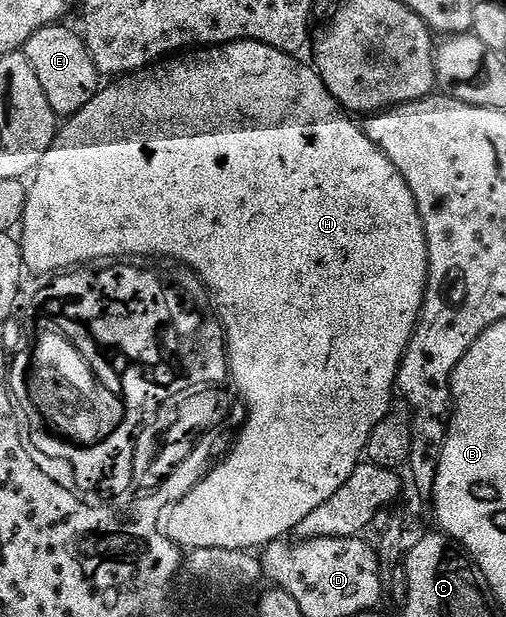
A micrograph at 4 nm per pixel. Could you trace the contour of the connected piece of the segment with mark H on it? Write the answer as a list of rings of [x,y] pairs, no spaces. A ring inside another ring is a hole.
[[[246,39],[236,43],[221,43],[212,48],[211,53],[179,53],[174,57],[164,58],[152,66],[145,67],[133,75],[116,78],[114,81],[108,82],[111,83],[108,87],[106,84],[99,90],[93,97],[93,101],[89,101],[89,105],[85,105],[85,109],[81,109],[77,114],[70,116],[64,122],[67,123],[64,127],[62,124],[61,130],[56,134],[54,145],[49,149],[49,153],[45,153],[38,171],[35,172],[29,183],[25,217],[21,224],[23,261],[28,268],[44,267],[47,271],[59,273],[64,269],[78,268],[80,265],[95,265],[100,261],[119,261],[122,260],[119,259],[122,255],[168,255],[171,259],[180,259],[181,262],[179,263],[184,268],[191,268],[201,278],[207,291],[213,296],[214,302],[216,299],[219,302],[220,309],[223,310],[221,324],[226,331],[229,375],[235,378],[235,387],[240,391],[238,394],[247,405],[247,422],[238,432],[226,458],[216,462],[194,489],[187,496],[175,501],[170,510],[166,512],[165,534],[180,549],[186,549],[188,552],[213,549],[214,551],[251,553],[256,549],[262,549],[268,543],[275,543],[278,539],[290,536],[295,527],[301,525],[301,521],[305,521],[305,517],[309,517],[309,513],[313,513],[313,509],[321,509],[321,505],[325,505],[325,501],[329,501],[329,497],[333,497],[333,493],[337,493],[337,489],[341,489],[341,485],[345,485],[345,481],[349,481],[349,477],[359,468],[360,462],[364,458],[371,434],[392,409],[393,400],[397,395],[399,366],[403,360],[403,355],[407,352],[411,335],[415,332],[415,328],[419,326],[419,315],[423,311],[423,298],[427,296],[427,274],[429,273],[427,238],[425,237],[419,206],[405,181],[405,177],[399,172],[397,165],[393,165],[393,161],[389,161],[389,157],[385,157],[385,153],[380,147],[373,141],[369,141],[366,130],[360,124],[358,127],[354,123],[356,120],[340,107],[336,99],[329,93],[327,86],[321,81],[321,77],[314,66],[307,64],[306,67],[305,64],[298,63],[297,60],[298,58],[295,55],[286,55],[285,52],[273,49],[269,45]]]

